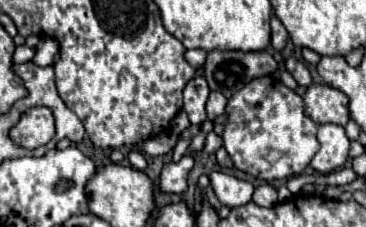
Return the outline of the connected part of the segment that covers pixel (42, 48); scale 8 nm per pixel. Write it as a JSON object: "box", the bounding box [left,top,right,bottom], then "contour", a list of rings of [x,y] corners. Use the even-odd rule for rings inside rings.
{"box":[33,38,59,66],"contour":[[[41,38],[39,44],[35,46],[33,62],[37,66],[51,66],[57,58],[57,52],[59,52],[59,44],[53,38]]]}

